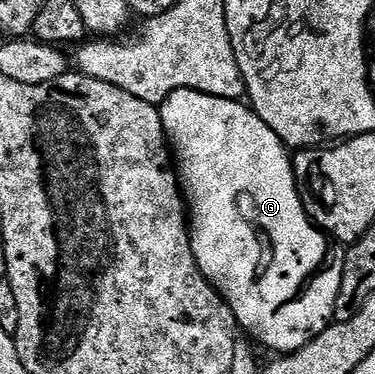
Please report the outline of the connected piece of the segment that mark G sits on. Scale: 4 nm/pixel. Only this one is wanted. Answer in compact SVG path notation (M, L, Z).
M179 90L170 95L165 102L159 103L158 109L164 125L164 137L168 139L170 153L174 159L174 169L186 203L194 260L202 276L223 296L224 303L231 308L233 316L236 317L237 327L243 333L245 330L249 334L247 335L249 339L257 338L266 349L276 350L272 352L277 355L292 354L298 348L310 344L314 336L326 332L326 328L334 321L334 304L338 300L338 288L342 288L345 251L304 211L304 205L298 196L296 177L292 171L292 160L284 143L251 108L235 98L219 98L197 90Z

